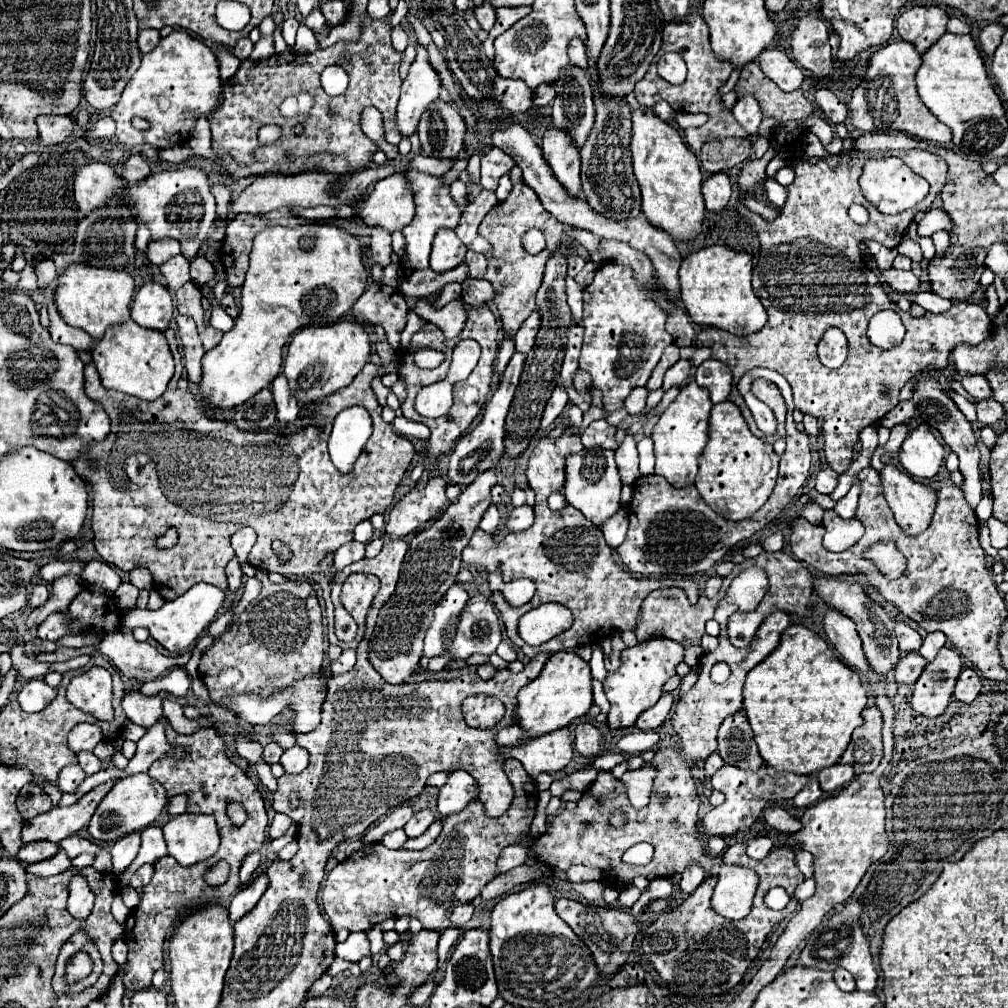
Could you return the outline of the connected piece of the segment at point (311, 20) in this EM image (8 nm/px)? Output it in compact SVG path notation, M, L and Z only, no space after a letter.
M316 8L316 10L314 10L314 12L312 12L304 22L306 22L306 26L308 26L308 28L312 28L314 32L318 32L318 30L322 30L322 28L324 28L326 18L324 18L324 14L320 12L320 8Z

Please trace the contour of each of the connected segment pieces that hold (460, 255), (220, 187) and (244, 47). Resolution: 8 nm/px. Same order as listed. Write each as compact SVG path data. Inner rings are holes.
M442 228L438 236L434 238L432 244L432 254L430 254L430 268L438 274L448 272L464 262L466 256L466 246L460 242L460 238L454 234L454 230Z
M224 182L216 184L212 188L212 194L216 198L218 204L218 226L226 226L226 218L228 218L228 204L230 204L230 190Z
M240 38L240 40L236 42L234 50L232 50L232 54L234 54L236 58L240 58L240 60L246 60L246 58L250 56L250 52L252 52L252 42L250 42L250 38Z

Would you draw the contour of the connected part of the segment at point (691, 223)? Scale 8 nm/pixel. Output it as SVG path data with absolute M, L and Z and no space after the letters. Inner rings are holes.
M634 110L632 116L632 162L634 176L642 190L642 214L650 224L670 234L674 240L692 242L704 222L704 198L700 194L702 172L698 158L684 144L680 132L654 116Z

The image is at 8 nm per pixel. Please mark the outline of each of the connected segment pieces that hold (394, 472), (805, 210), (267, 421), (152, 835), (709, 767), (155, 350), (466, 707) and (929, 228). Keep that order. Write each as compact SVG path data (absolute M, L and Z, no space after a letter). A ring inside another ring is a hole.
M368 362L348 388L342 388L342 392L334 392L334 394L314 402L316 408L322 414L326 414L326 418L330 420L326 424L324 432L318 432L316 426L306 426L294 434L286 434L286 436L274 434L274 440L278 440L278 444L282 444L282 448L290 448L290 452L294 452L294 456L298 456L298 480L294 480L294 488L290 488L290 500L286 500L286 504L282 504L282 508L278 508L278 512L270 512L270 516L258 516L258 520L250 520L250 526L256 530L258 540L252 548L252 554L248 556L248 562L260 570L278 572L284 578L302 574L308 580L320 584L324 590L324 600L326 600L324 612L326 612L326 620L328 620L328 640L332 644L338 644L340 648L356 648L364 636L364 630L360 630L352 642L340 642L336 638L336 634L334 634L334 608L332 608L332 600L330 600L330 580L334 574L324 574L320 570L320 562L324 560L326 554L334 552L344 542L352 540L352 532L358 522L368 520L374 514L384 514L390 508L390 504L394 500L394 492L396 492L398 484L402 482L402 478L414 458L414 444L408 438L396 434L392 430L392 424L384 422L380 416L382 406L378 404L372 388L370 388L370 380L374 376L376 376L376 366L372 362ZM348 406L364 406L370 412L372 436L368 438L352 472L340 474L328 456L328 436L332 430L334 416ZM272 540L282 540L292 546L294 558L290 564L280 564L280 560L272 552L272 546L270 546Z
M844 150L844 158L836 168L830 168L824 158L818 158L812 162L798 160L794 164L794 172L796 180L788 186L788 200L774 222L768 222L754 212L746 214L760 238L760 258L754 268L752 286L768 312L766 326L762 332L744 338L734 338L728 332L704 328L698 334L696 346L710 346L712 358L724 362L732 370L734 378L728 400L742 410L742 416L752 432L771 444L778 438L766 436L756 428L756 422L736 386L738 380L752 368L770 368L782 374L792 386L796 408L824 422L822 432L826 440L826 462L832 470L844 474L852 464L858 434L866 426L878 422L898 404L900 388L912 376L930 370L944 370L948 366L948 354L958 344L976 346L984 342L990 336L992 322L984 308L968 302L954 302L946 314L928 312L922 318L912 318L908 312L900 312L906 326L906 336L902 344L890 350L876 348L866 336L868 318L872 318L882 308L896 310L896 306L890 302L878 278L866 270L858 246L862 240L875 240L887 248L898 246L914 214L928 210L946 182L946 162L940 156L926 150ZM884 156L900 156L912 168L912 172L922 174L922 178L930 184L930 192L922 202L896 216L886 216L874 208L858 186L862 164L868 158ZM854 202L868 210L870 222L866 226L856 224L848 216L848 206ZM800 276L802 282L798 282ZM830 326L840 328L848 338L848 358L836 370L826 368L818 360L816 352L822 330ZM882 386L888 386L888 396L882 394Z
M268 388L260 390L256 396L246 400L246 404L236 408L234 424L240 430L266 430L276 420L276 406L272 400L272 392Z
M144 828L142 830L142 846L140 846L140 852L136 856L136 860L130 864L130 868L124 872L122 876L122 882L128 884L130 880L130 874L134 874L142 864L154 864L156 860L160 860L162 856L166 856L166 842L164 842L164 836L162 836L162 830L160 828Z
M714 752L712 756L708 756L708 760L704 764L704 770L706 770L708 776L714 776L722 766L724 766L724 760L718 756L718 752Z
M126 320L118 326L108 328L104 338L96 342L92 360L106 388L120 390L142 400L160 398L174 374L174 360L164 334L158 330L142 328L134 320Z
M476 694L468 696L462 702L462 716L468 726L474 726L481 730L491 729L494 724L498 724L504 716L504 704L496 698Z
M930 210L926 216L918 222L918 234L920 236L932 236L938 230L952 230L952 222L944 210Z

